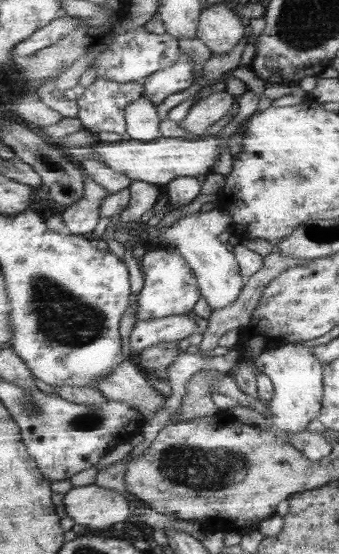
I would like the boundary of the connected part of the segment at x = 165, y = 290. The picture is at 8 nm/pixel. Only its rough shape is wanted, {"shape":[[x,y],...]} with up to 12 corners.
{"shape":[[176,249],[139,259],[137,320],[185,315],[200,301],[197,275]]}

